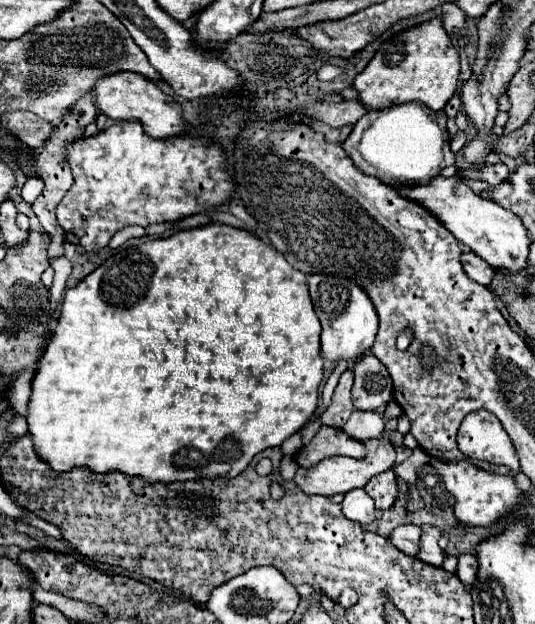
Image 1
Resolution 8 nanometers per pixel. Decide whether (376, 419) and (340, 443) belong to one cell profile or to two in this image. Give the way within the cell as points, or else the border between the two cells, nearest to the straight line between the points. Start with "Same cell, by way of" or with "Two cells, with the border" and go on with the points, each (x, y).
Two cells, with the border (342, 429), (348, 436), (351, 436), (354, 440), (359, 440), (360, 442), (362, 442)

